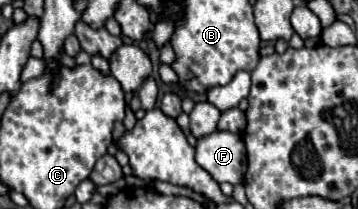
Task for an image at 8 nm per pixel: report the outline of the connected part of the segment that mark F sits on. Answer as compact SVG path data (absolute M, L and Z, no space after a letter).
M214 131L196 141L196 163L218 183L242 183L246 171L246 147L240 135Z

